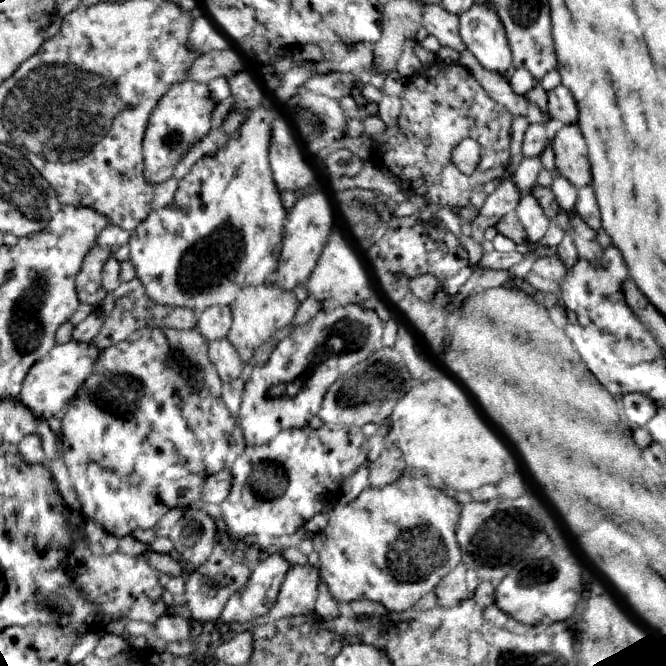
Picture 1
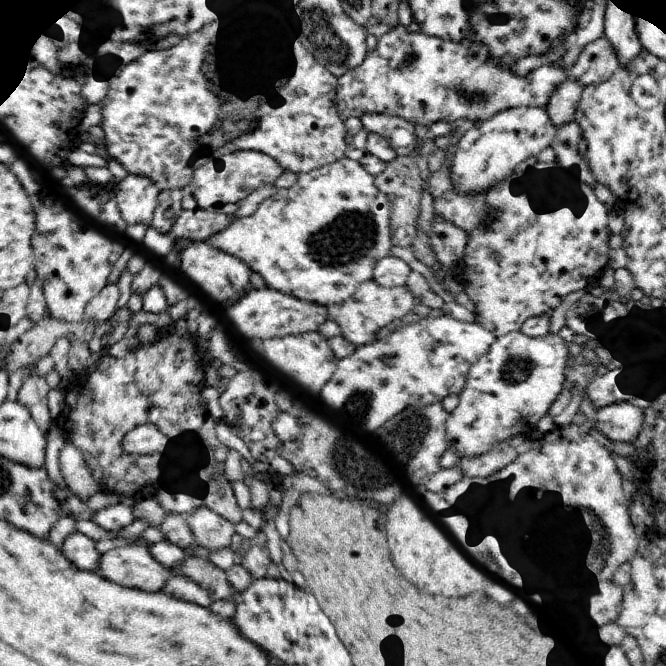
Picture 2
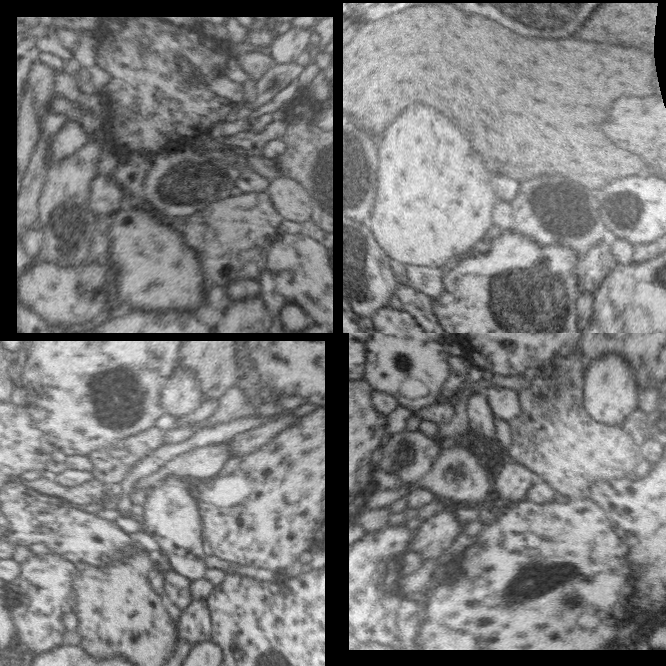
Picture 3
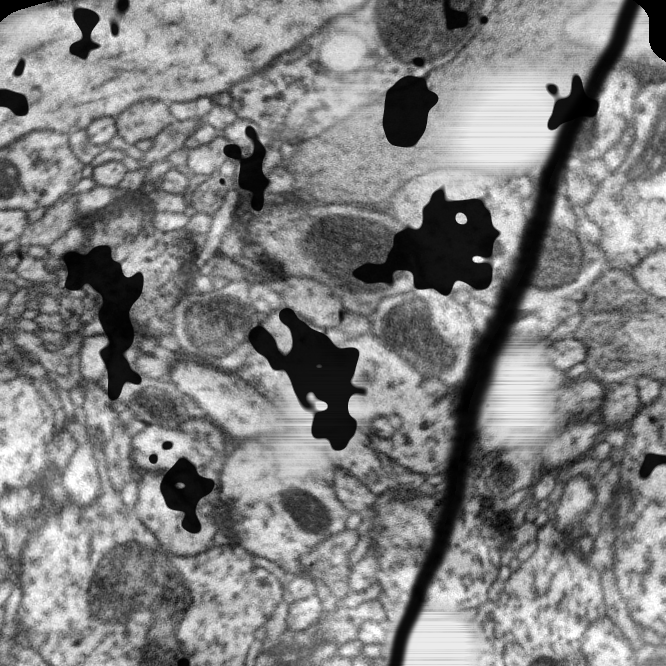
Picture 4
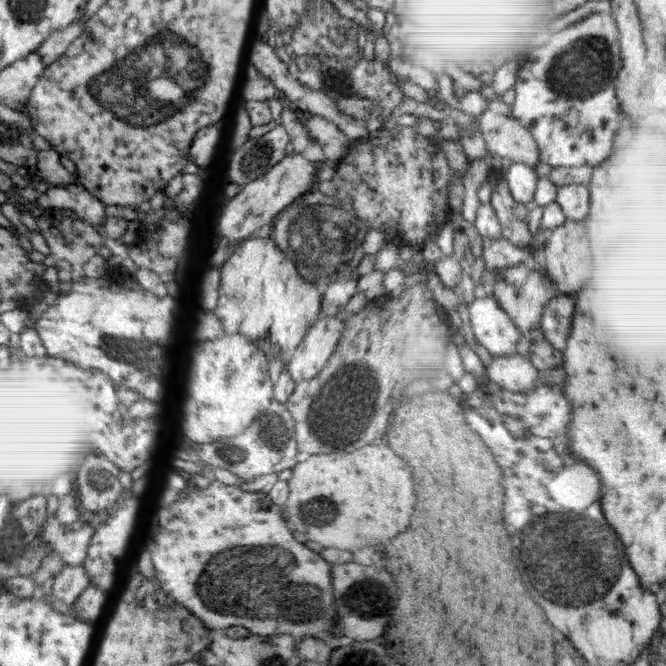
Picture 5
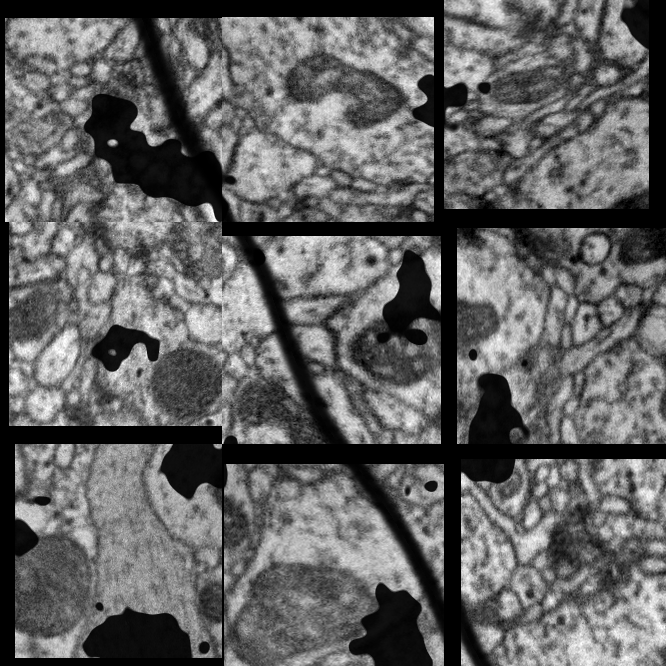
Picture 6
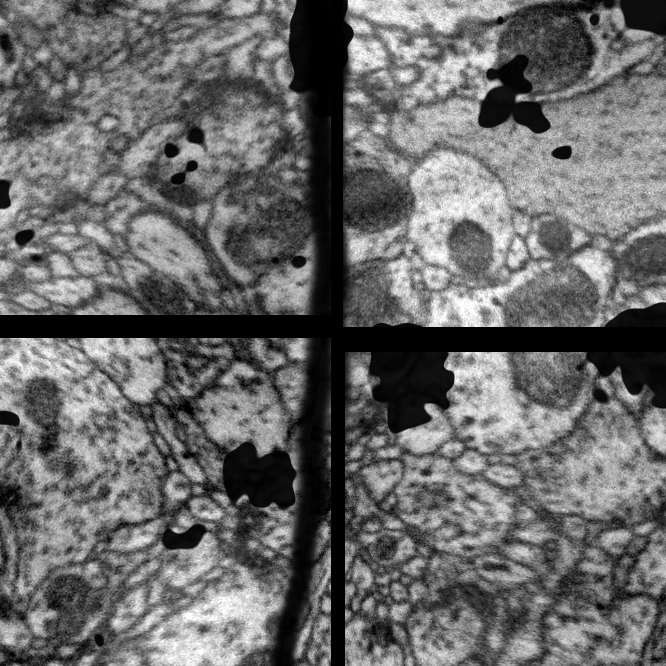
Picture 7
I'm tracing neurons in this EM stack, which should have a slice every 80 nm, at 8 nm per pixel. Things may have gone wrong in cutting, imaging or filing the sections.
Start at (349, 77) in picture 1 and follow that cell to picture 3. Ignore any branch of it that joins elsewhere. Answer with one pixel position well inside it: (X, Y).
(24, 210)

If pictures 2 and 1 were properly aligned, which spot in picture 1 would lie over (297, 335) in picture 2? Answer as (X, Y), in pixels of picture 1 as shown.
(319, 257)

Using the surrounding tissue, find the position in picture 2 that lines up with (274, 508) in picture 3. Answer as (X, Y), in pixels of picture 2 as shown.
(543, 250)

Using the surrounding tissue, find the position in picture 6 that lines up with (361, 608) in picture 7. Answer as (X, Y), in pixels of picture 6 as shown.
(570, 424)

